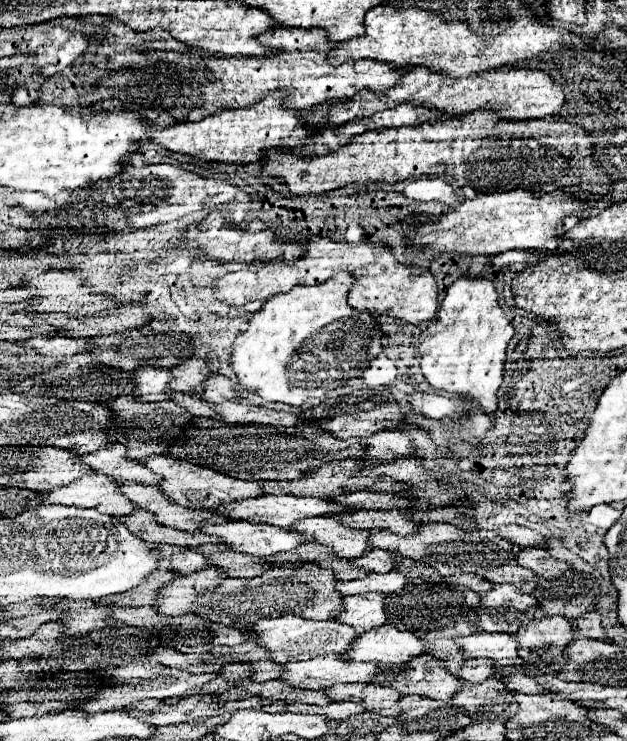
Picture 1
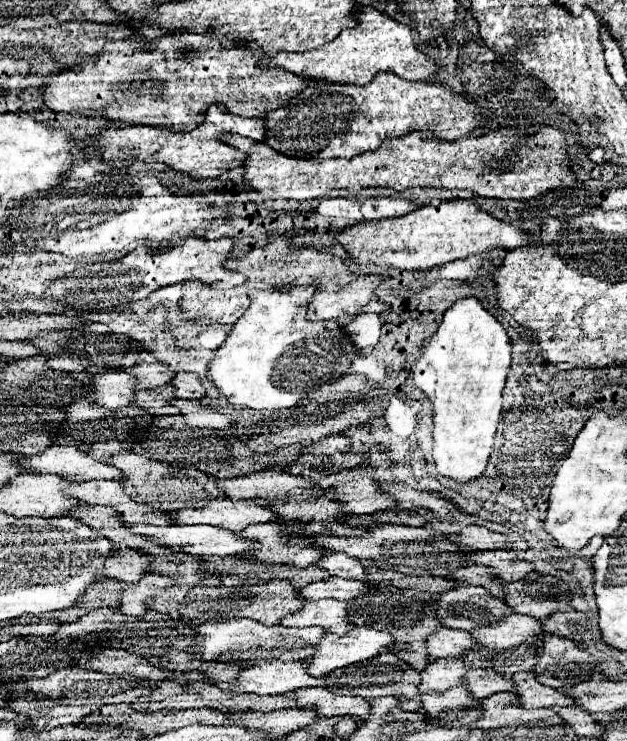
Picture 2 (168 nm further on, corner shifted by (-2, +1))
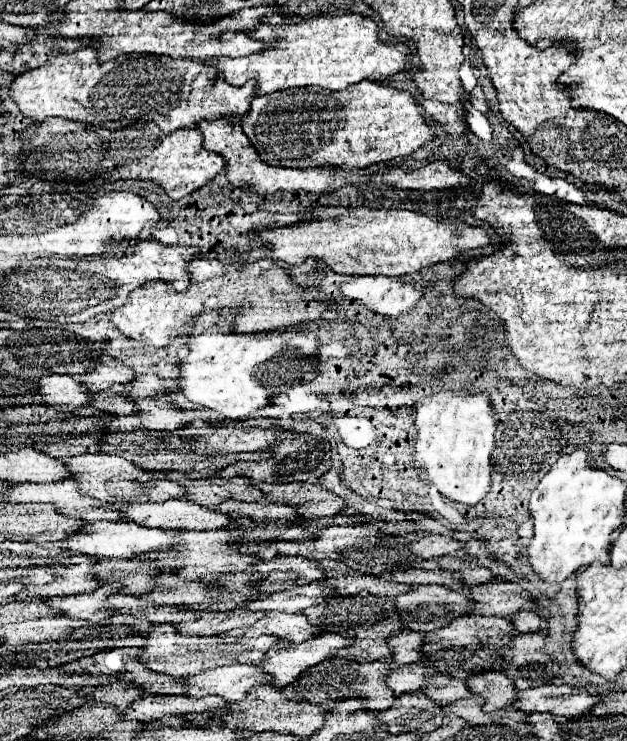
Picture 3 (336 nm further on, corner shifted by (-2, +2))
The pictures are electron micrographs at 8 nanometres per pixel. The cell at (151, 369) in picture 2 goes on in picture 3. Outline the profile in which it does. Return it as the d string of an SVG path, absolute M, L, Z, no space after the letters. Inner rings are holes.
M109 360L109 362L97 364L93 372L85 372L85 374L79 374L75 378L79 384L85 384L93 392L99 392L99 390L107 390L111 386L127 384L133 380L133 376L135 376L135 372L131 368L123 366L117 360Z

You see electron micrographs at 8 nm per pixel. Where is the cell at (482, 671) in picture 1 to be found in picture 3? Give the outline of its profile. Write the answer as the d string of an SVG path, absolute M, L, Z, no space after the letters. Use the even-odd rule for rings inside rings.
M409 664L409 666L401 666L397 670L393 670L387 676L387 686L389 690L393 690L395 694L403 694L403 692L417 692L425 680L425 666L423 664Z

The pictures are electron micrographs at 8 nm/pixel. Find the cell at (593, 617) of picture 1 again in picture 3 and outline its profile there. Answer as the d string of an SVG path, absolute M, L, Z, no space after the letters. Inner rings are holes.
M519 610L517 614L511 616L511 622L517 632L539 632L541 624L545 622L537 612L531 610Z

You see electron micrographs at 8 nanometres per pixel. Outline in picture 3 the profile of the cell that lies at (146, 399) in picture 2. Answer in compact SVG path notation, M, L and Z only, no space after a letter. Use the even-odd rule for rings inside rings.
M95 394L95 402L93 406L105 414L113 414L113 416L131 416L133 414L133 400L127 400L123 396L117 396L117 394L105 394L103 400L101 400L101 394L97 396Z

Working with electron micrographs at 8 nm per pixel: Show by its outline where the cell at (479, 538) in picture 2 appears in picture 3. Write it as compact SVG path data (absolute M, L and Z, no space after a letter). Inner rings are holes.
M425 536L419 540L411 540L407 542L409 550L415 556L421 556L423 560L431 560L431 558L439 558L439 556L447 556L447 554L459 554L461 548L465 548L465 544L459 544L455 540L449 540L445 536Z

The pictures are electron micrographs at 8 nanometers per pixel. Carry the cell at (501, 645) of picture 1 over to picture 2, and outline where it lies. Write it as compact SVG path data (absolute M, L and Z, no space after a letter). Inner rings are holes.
M439 629L433 637L427 641L427 651L431 659L439 657L459 657L465 653L465 649L475 649L477 641L471 637L471 633L461 629Z

